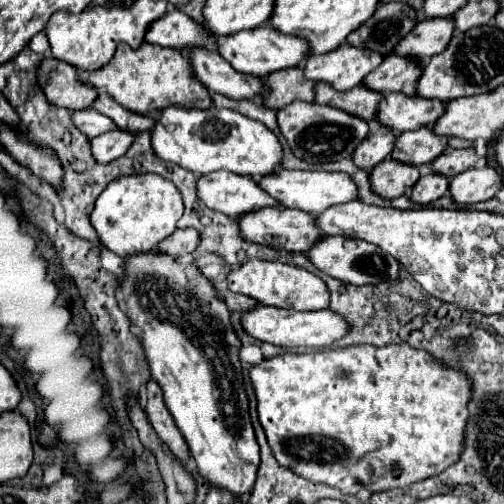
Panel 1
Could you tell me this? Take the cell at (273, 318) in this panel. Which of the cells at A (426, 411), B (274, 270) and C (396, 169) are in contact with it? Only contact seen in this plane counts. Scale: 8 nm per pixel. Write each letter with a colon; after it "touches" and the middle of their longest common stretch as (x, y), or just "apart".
A: touches (317, 348)
B: touches (292, 308)
C: apart

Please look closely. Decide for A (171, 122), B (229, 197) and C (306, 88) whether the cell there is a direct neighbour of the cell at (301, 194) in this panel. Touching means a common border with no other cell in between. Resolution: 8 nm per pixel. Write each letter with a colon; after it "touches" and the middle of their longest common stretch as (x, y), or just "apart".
A: touches (270, 175)
B: touches (267, 192)
C: apart

